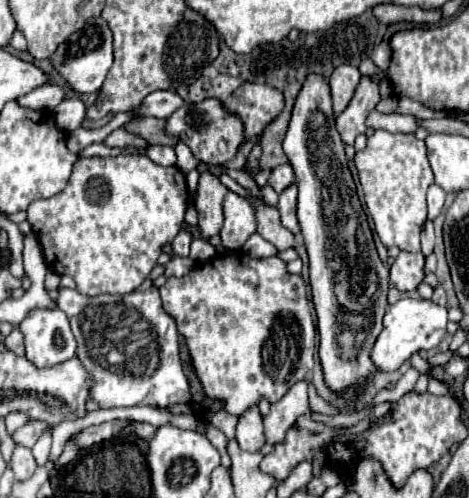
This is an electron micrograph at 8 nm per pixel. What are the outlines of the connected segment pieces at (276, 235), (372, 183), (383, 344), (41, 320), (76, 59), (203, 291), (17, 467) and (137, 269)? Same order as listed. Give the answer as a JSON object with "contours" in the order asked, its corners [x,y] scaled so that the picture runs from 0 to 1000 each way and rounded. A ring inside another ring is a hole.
{"contours":[[[[537,398],[537,414],[546,422],[546,446],[550,446],[550,470],[580,486],[593,502],[610,502],[627,494],[627,470],[618,462],[610,462],[597,450],[597,430],[588,422],[588,414],[571,414],[550,398]]],[[[802,261],[785,277],[780,297],[759,305],[755,333],[763,341],[776,402],[814,490],[823,498],[849,494],[866,506],[896,506],[896,462],[908,446],[908,382],[925,365],[904,285],[883,269]]],[[[857,598],[844,610],[827,614],[819,631],[819,659],[789,707],[797,735],[814,747],[840,747],[883,707],[930,699],[951,671],[951,647],[955,647],[955,622],[947,614],[930,614],[921,602]]],[[[68,622],[43,651],[51,671],[55,719],[77,735],[115,735],[132,723],[158,719],[162,683],[145,639],[132,622]]],[[[213,32],[183,40],[175,60],[154,68],[145,76],[145,84],[124,92],[124,100],[111,108],[111,124],[115,124],[119,141],[141,157],[141,165],[162,185],[188,189],[188,185],[213,181],[213,173],[222,169],[226,149],[243,124],[243,76],[239,76],[235,52],[226,52],[226,40]]],[[[520,506],[461,514],[422,530],[388,558],[358,558],[341,578],[350,622],[375,643],[380,667],[392,675],[422,763],[452,803],[473,803],[478,823],[516,835],[529,819],[550,815],[559,799],[576,811],[593,807],[631,767],[648,763],[657,739],[670,735],[674,655],[661,631],[652,570],[644,554],[610,542],[610,526],[593,514],[537,518]]],[[[34,896],[30,912],[26,912],[26,924],[21,924],[21,936],[30,944],[30,960],[34,964],[60,964],[77,944],[77,928],[72,928],[68,904],[51,900],[51,896]]],[[[256,309],[226,317],[166,317],[154,353],[132,390],[68,406],[60,418],[60,446],[81,474],[94,522],[119,550],[145,550],[162,562],[171,590],[273,590],[290,582],[345,510],[345,490],[367,486],[384,466],[392,426],[401,414],[397,357],[375,337],[328,329],[307,309]]]]}

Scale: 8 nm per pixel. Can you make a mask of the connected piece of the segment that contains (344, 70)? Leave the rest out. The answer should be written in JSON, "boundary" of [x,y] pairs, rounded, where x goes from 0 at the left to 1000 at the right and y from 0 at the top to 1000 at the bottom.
{"boundary":[[[729,129],[729,133],[712,137],[712,145],[704,153],[704,181],[708,181],[708,205],[712,205],[716,233],[729,221],[738,221],[738,213],[746,209],[768,157],[772,157],[768,141],[746,129]]]}

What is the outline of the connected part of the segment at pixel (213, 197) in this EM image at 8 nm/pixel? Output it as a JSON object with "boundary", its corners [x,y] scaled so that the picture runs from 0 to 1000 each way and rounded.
{"boundary":[[[431,345],[422,361],[422,386],[418,386],[418,422],[422,422],[422,458],[431,462],[435,478],[461,474],[473,458],[473,402],[486,378],[469,369],[461,353],[448,345]]]}

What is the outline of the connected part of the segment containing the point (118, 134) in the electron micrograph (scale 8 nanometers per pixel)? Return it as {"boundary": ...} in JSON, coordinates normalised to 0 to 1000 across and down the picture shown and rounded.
{"boundary":[[[254,255],[235,267],[226,281],[222,281],[226,293],[252,293],[252,297],[269,297],[269,293],[299,293],[299,297],[311,297],[316,285],[303,277],[273,265],[264,255]]]}

